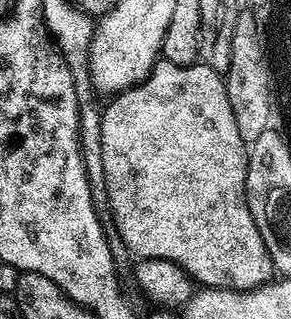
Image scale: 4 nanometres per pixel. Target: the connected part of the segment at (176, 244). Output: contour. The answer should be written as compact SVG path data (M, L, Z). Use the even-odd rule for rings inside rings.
M161 59L144 81L116 94L110 101L113 102L101 113L101 173L105 176L105 197L109 200L109 213L113 216L113 225L117 228L122 243L131 252L138 253L136 255L138 258L154 257L171 261L178 268L185 270L189 277L201 287L246 291L258 289L266 284L275 273L273 260L263 243L263 235L259 235L259 227L255 227L255 219L247 203L245 184L249 151L243 135L239 135L239 127L235 127L235 111L231 111L231 99L227 99L224 76L204 63L176 65Z

